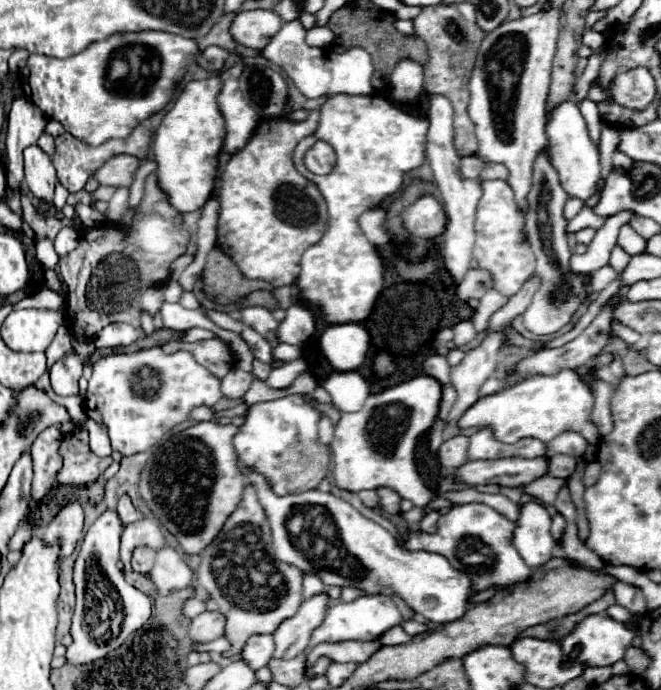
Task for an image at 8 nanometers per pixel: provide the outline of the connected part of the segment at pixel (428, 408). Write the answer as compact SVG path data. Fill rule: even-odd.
M417 376L409 382L401 382L397 386L391 386L383 392L371 394L367 398L367 402L363 404L361 410L357 412L343 412L337 426L335 426L335 436L331 442L331 452L333 452L333 462L335 462L335 484L339 488L351 490L351 492L359 492L359 490L375 490L379 486L389 486L393 490L397 490L401 494L401 498L411 500L415 506L425 506L429 504L429 500L433 496L437 496L435 492L431 492L423 480L417 474L415 468L415 460L413 460L413 450L417 444L417 438L427 432L439 412L439 400L441 400L441 384L431 378L431 376Z

